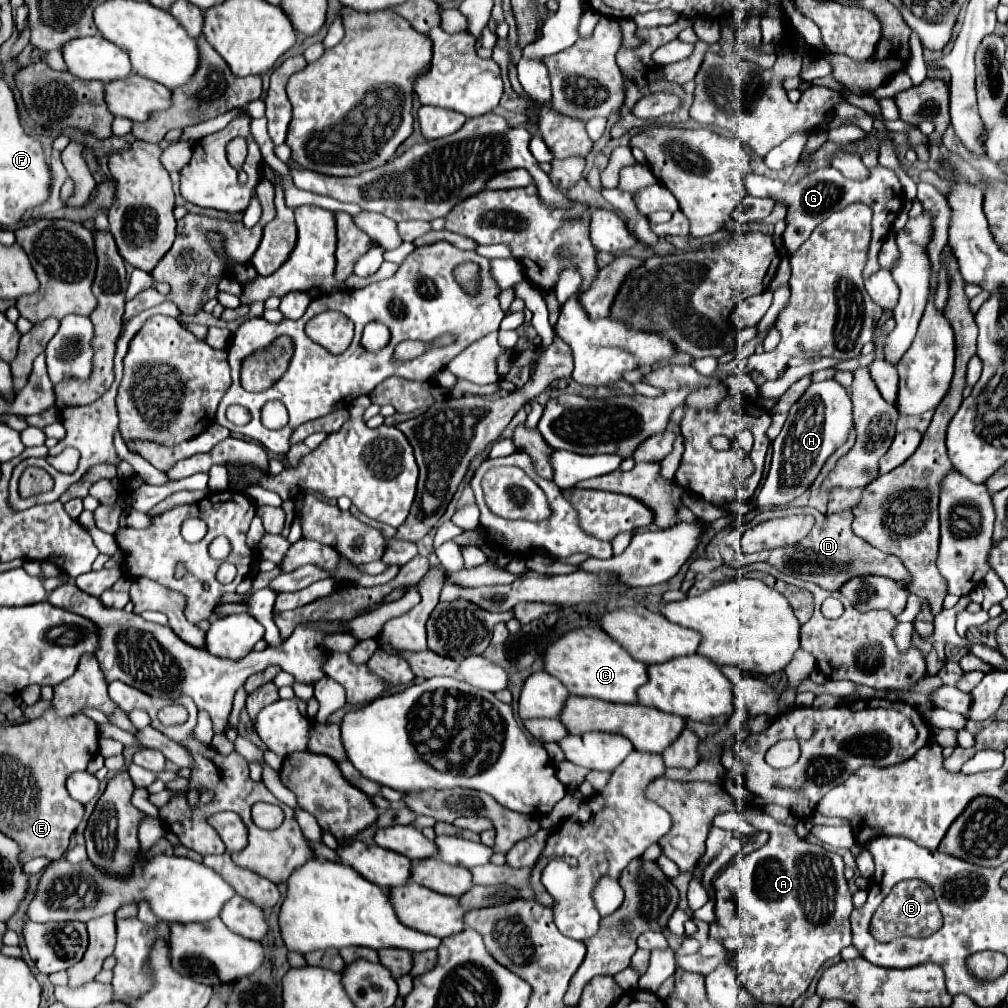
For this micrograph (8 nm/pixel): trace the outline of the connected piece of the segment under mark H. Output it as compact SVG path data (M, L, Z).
M823 380L811 384L805 390L805 394L791 406L781 434L773 440L771 470L755 502L729 502L723 504L723 509L729 514L744 516L753 509L789 504L793 498L807 492L811 482L817 478L821 466L825 464L825 460L841 444L845 444L851 428L853 428L853 406L849 392L835 380Z

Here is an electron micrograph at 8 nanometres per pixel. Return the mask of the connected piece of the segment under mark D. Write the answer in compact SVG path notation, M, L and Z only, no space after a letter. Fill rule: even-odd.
M809 508L809 514L815 518L815 526L805 536L797 546L787 546L787 548L777 548L777 550L763 550L757 554L749 554L745 560L747 564L751 562L767 562L773 568L777 568L783 574L791 574L795 578L801 578L805 582L813 582L825 590L839 590L849 578L853 576L867 576L867 574L879 574L897 580L899 584L905 586L905 580L909 578L909 572L901 564L899 558L891 554L883 554L881 550L869 546L863 538L855 536L851 530L851 520L853 514L851 510L845 510L841 514L819 514L817 510Z

